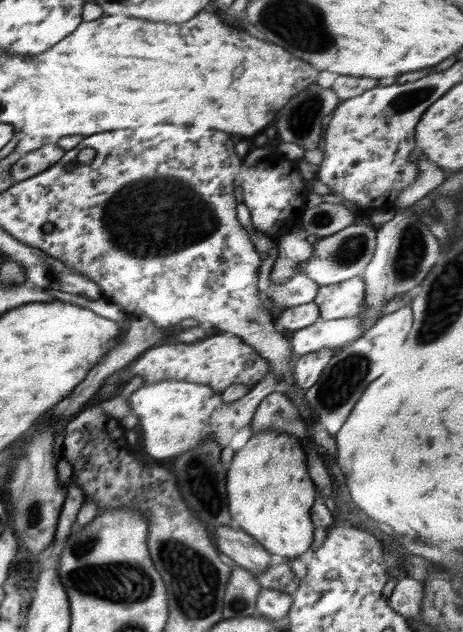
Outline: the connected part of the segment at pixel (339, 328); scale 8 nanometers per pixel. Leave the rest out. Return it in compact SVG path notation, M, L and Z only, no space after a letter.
M360 314L340 319L318 319L316 323L292 333L291 349L300 356L324 347L338 350L358 339L362 333L364 328Z

